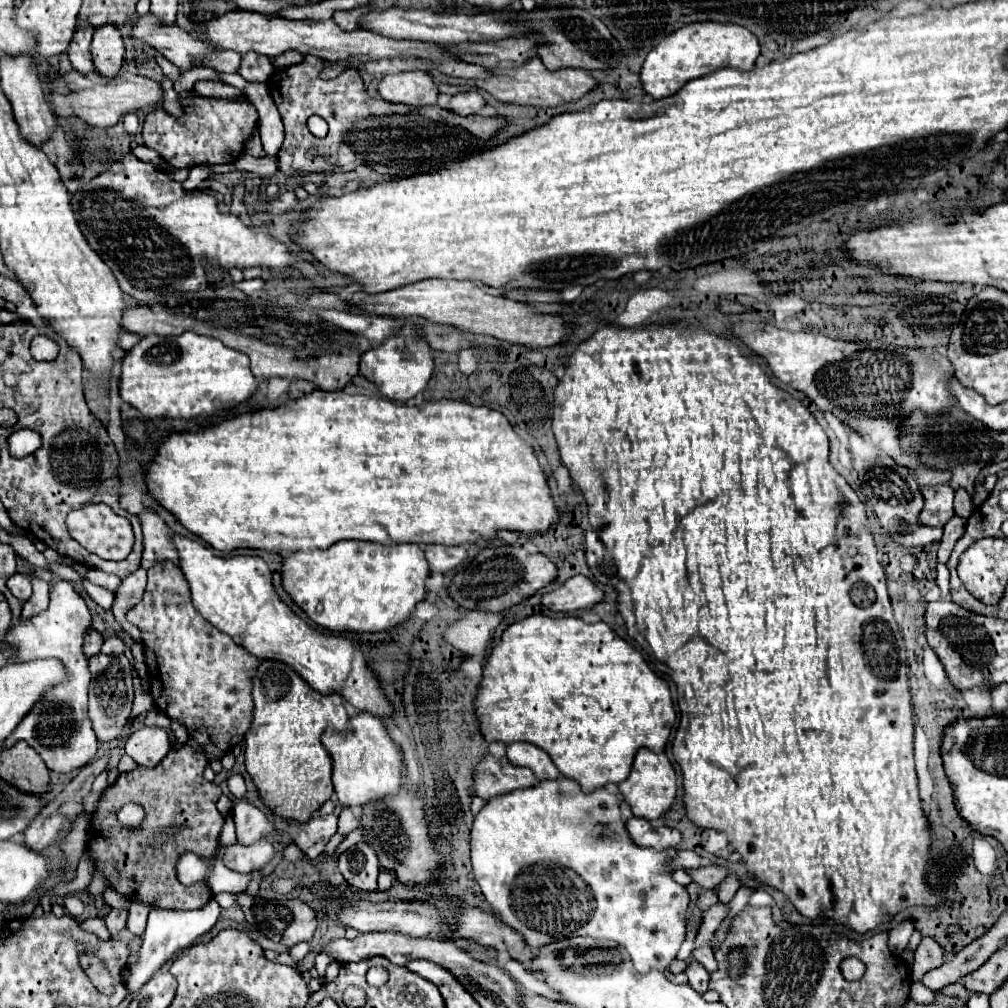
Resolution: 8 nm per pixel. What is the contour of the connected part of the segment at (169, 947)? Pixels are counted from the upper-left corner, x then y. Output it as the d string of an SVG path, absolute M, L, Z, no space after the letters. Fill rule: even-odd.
M211 899L203 909L197 911L185 911L185 909L157 909L153 907L149 911L149 921L147 921L147 931L143 935L143 947L139 953L139 961L135 965L129 965L123 973L123 979L129 987L129 991L139 991L143 983L147 983L153 973L157 973L163 963L173 957L179 949L189 947L197 937L201 937L203 933L211 931L211 927L217 923L221 913L221 907L217 905L215 899Z

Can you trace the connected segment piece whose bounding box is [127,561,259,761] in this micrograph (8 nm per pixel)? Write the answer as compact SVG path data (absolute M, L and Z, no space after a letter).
M163 561L151 567L147 573L147 591L143 599L127 611L127 621L141 631L141 639L145 645L145 663L149 669L149 693L159 711L163 711L169 719L185 725L189 737L205 751L209 761L221 759L235 745L243 743L245 733L249 731L249 721L253 715L251 687L259 659L249 655L229 635L209 625L209 621L205 621L201 613L193 609L185 575L171 561Z

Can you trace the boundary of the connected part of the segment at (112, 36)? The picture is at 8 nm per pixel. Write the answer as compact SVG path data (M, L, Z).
M103 25L95 29L91 41L91 59L95 71L101 77L115 77L123 65L125 45L119 29L115 25Z

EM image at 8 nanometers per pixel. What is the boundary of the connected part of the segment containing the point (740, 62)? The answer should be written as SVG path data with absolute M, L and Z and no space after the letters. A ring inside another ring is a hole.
M712 21L691 23L685 25L683 29L673 31L655 49L651 49L641 67L639 77L647 95L651 95L653 99L663 99L677 93L687 81L699 79L723 67L751 71L755 67L757 57L759 57L759 41L749 29L733 23Z

